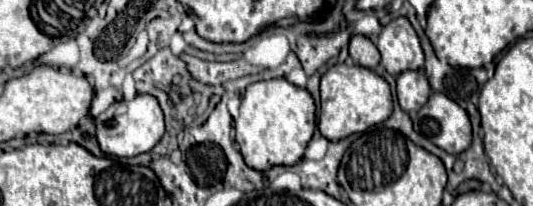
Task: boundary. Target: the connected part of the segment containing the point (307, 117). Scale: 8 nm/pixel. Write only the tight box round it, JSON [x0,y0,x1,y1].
[236,78,316,172]

